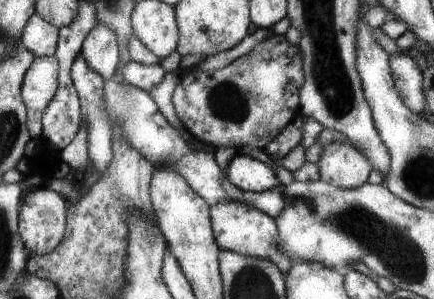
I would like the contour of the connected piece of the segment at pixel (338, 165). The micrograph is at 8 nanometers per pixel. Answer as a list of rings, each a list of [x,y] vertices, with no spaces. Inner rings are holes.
[[[338,140],[324,144],[316,166],[320,170],[320,182],[332,184],[340,190],[352,190],[366,184],[374,170],[356,146]]]

